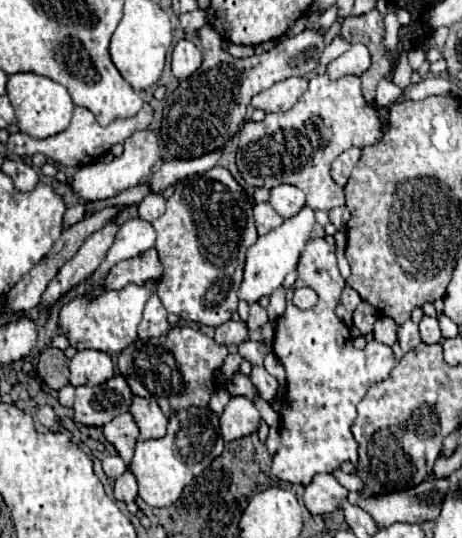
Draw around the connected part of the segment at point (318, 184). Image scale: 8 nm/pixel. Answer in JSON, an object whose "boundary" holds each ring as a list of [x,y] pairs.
{"boundary":[[[325,72],[313,76],[309,80],[309,88],[291,110],[279,112],[279,114],[267,114],[261,124],[265,126],[263,136],[259,136],[257,132],[251,132],[251,122],[245,124],[239,132],[237,166],[243,180],[251,186],[265,186],[265,188],[273,188],[279,184],[293,184],[305,192],[307,206],[311,206],[313,210],[325,210],[325,212],[345,206],[343,187],[333,184],[333,178],[331,178],[333,160],[351,146],[363,148],[369,144],[377,144],[383,136],[383,126],[378,113],[375,107],[367,104],[365,98],[361,96],[361,78],[355,74],[341,76],[339,80],[331,80]]]}

